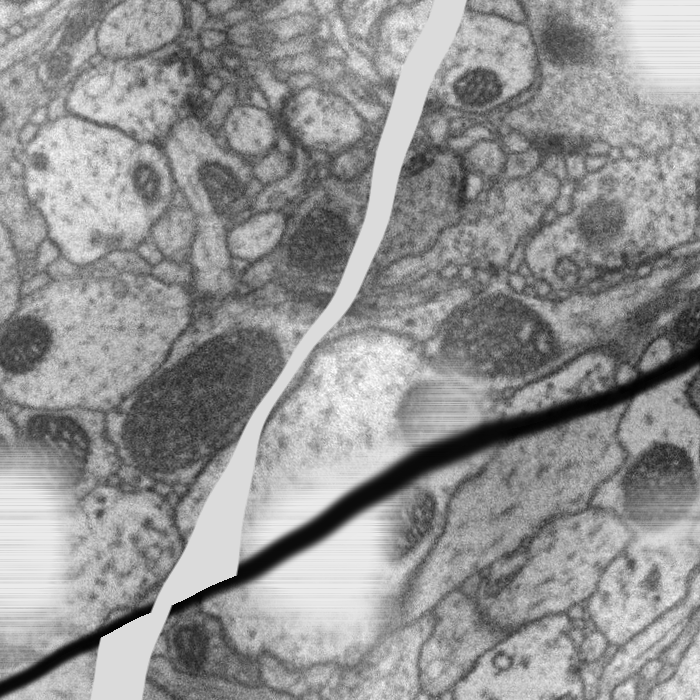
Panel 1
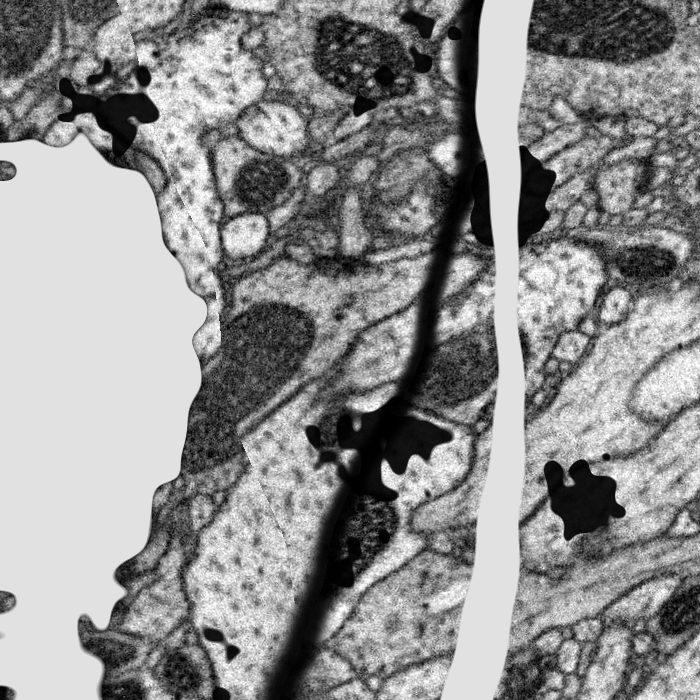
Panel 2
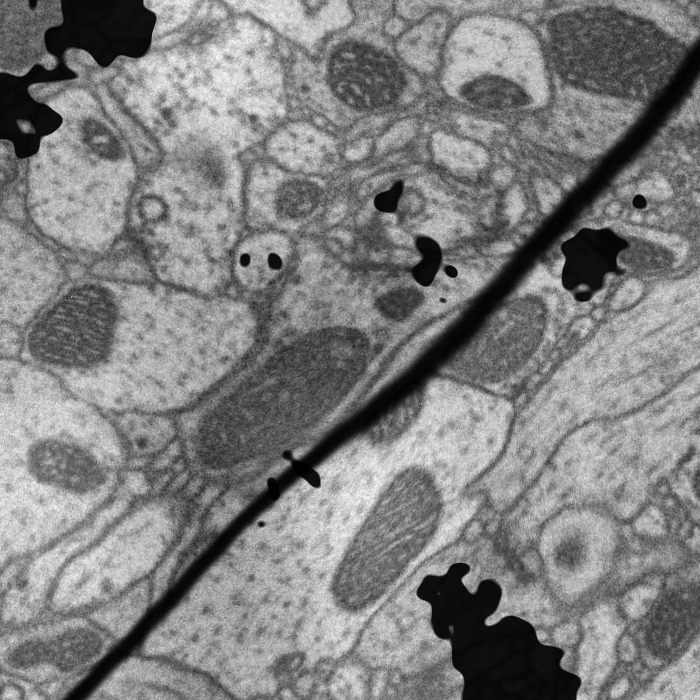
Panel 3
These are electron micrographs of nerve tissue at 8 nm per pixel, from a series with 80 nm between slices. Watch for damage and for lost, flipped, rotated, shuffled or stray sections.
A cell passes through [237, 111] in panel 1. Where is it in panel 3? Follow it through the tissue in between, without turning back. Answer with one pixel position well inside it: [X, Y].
[301, 147]

